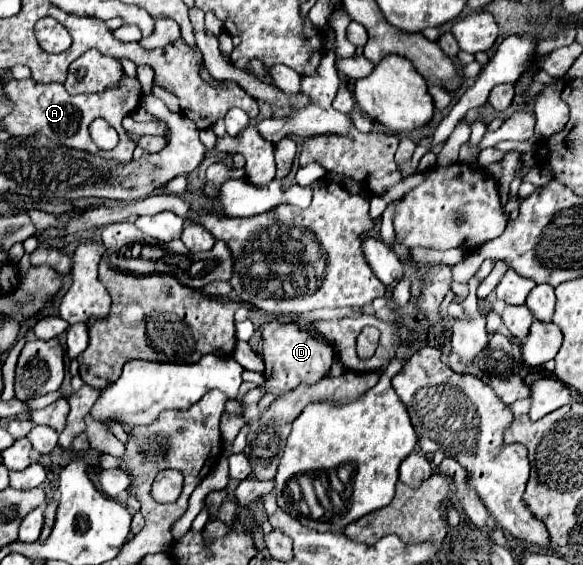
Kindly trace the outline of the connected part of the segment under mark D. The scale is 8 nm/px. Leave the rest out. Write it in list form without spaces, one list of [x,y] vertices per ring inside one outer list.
[[[280,319],[268,321],[262,327],[262,359],[264,359],[264,391],[272,395],[282,395],[294,389],[298,383],[316,383],[326,377],[334,359],[332,345],[316,335],[300,327],[298,323],[284,323]]]

